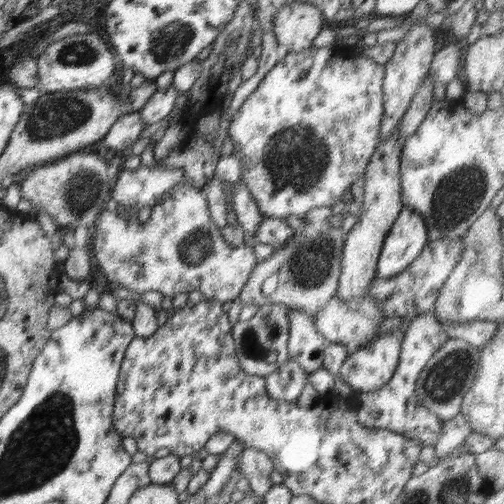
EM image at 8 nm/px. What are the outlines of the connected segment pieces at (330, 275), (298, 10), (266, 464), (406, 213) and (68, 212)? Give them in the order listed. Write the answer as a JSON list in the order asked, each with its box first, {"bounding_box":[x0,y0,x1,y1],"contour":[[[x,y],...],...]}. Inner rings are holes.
[{"bounding_box":[237,206,345,317],"contour":[[[322,206],[304,214],[303,219],[308,221],[304,228],[294,228],[294,236],[284,246],[276,248],[270,258],[258,262],[254,267],[237,296],[242,304],[260,306],[284,303],[292,309],[306,310],[312,317],[335,296],[345,246],[340,218],[334,216],[332,207]],[[270,276],[279,276],[278,286],[274,292],[266,295],[262,292],[262,284]]]},{"bounding_box":[274,1,327,54],"contour":[[[296,1],[276,13],[274,37],[283,53],[296,54],[312,48],[318,33],[327,25],[316,5]]]},{"bounding_box":[236,447,274,496],"contour":[[[246,447],[237,460],[236,469],[240,471],[241,478],[248,480],[250,490],[256,496],[264,496],[272,488],[270,474],[274,465],[264,451]]]},{"bounding_box":[377,208,428,279],"contour":[[[403,208],[388,231],[377,264],[377,278],[388,279],[407,269],[428,242],[424,216]]]},{"bounding_box":[18,149,114,229],"contour":[[[82,149],[60,159],[27,168],[21,174],[26,175],[21,183],[18,182],[21,198],[31,202],[32,214],[48,214],[60,229],[73,223],[93,227],[111,199],[114,185],[113,168],[108,166],[108,160],[96,154],[86,154]]]}]

